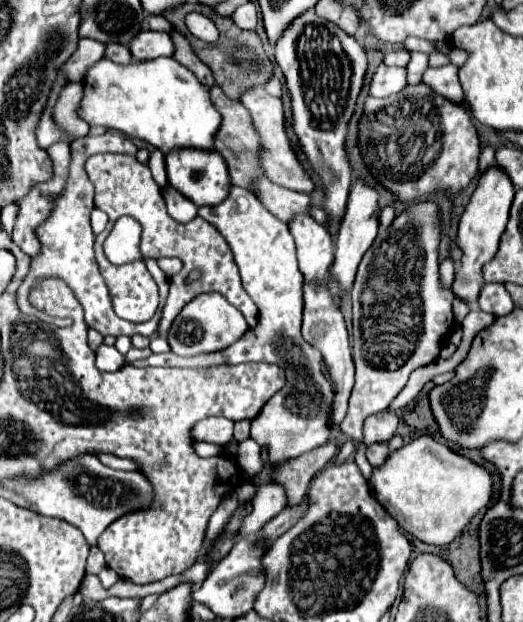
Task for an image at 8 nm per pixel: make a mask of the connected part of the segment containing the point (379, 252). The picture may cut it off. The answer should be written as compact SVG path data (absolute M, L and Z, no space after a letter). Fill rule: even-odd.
M415 202L407 206L389 228L381 230L365 252L351 290L353 296L353 360L355 386L341 432L353 438L359 448L355 462L369 480L373 468L365 458L363 422L367 416L383 412L403 390L415 368L437 360L443 338L453 330L453 292L441 284L439 244L443 222L437 202Z

